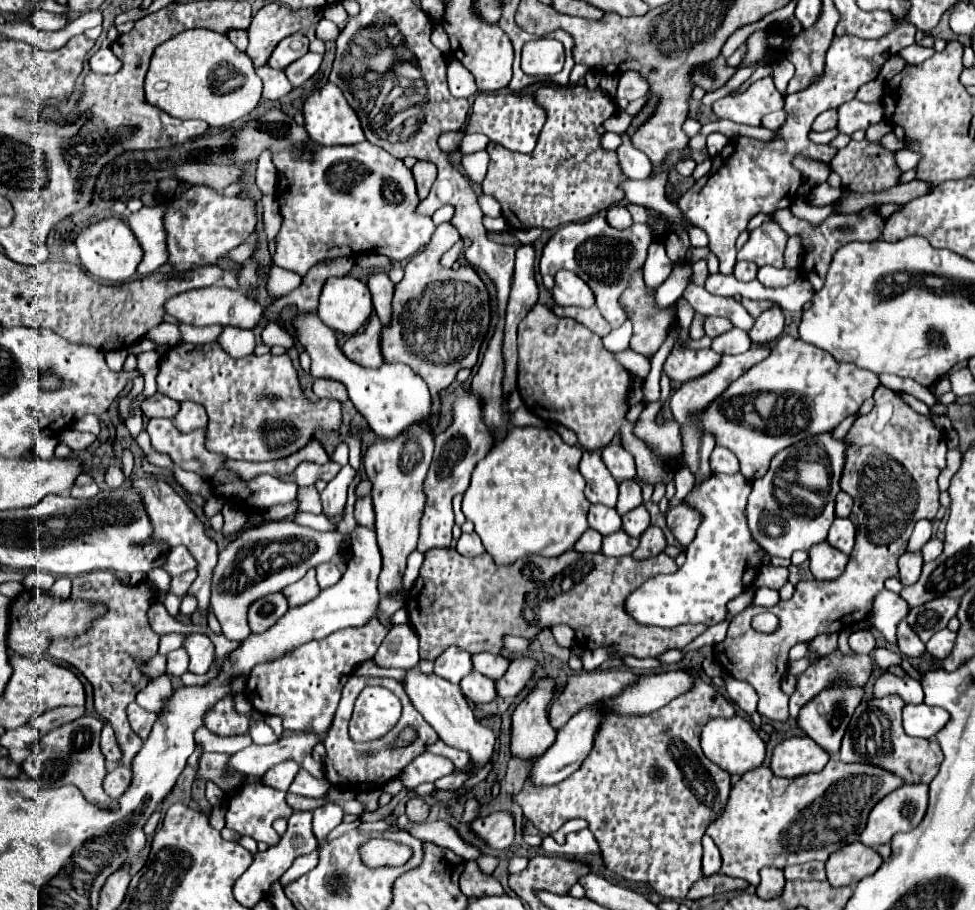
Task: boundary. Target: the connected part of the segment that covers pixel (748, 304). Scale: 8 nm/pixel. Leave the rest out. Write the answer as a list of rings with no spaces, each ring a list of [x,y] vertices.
[[[745,298],[742,299],[742,304],[753,317],[759,317],[765,309],[775,305],[773,301],[753,301]]]

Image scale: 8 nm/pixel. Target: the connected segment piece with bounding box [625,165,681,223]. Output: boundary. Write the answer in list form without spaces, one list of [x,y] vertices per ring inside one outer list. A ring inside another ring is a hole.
[[[663,165],[661,173],[651,175],[645,181],[625,181],[625,199],[649,209],[663,213],[671,223],[681,223],[681,211],[677,205],[671,205],[665,197],[665,183],[669,177],[669,167]]]

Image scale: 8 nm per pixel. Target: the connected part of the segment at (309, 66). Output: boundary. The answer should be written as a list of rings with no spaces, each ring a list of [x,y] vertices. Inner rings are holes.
[[[307,53],[307,55],[303,55],[301,59],[293,61],[293,63],[285,69],[285,75],[287,75],[287,79],[293,83],[293,87],[299,87],[299,85],[303,85],[309,77],[313,77],[313,75],[319,71],[319,67],[321,67],[321,59],[323,59],[323,55]]]

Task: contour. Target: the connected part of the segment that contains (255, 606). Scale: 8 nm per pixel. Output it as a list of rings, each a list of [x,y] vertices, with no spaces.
[[[273,593],[273,595],[265,595],[257,601],[253,601],[249,605],[249,627],[253,633],[265,633],[267,629],[271,629],[277,619],[281,619],[285,615],[285,611],[289,609],[289,605],[285,603],[281,593]]]

